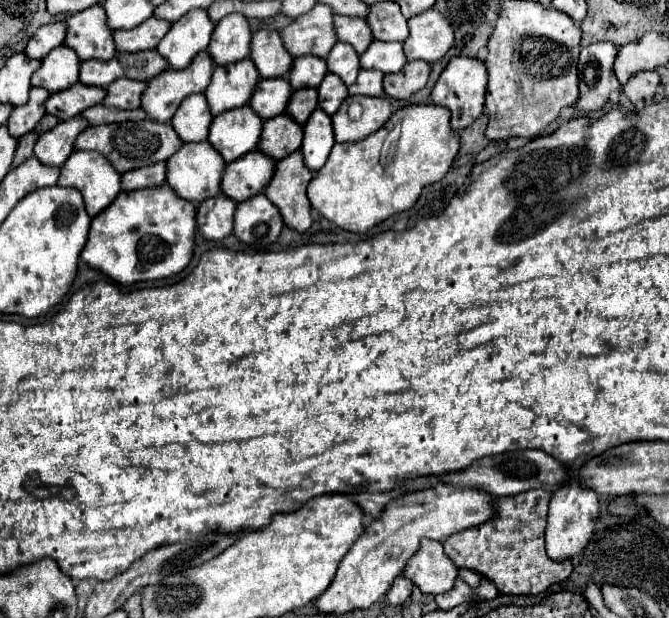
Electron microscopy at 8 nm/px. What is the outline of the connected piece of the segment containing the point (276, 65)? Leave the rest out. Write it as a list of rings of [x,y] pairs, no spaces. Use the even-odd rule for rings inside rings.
[[[260,29],[252,37],[252,53],[250,59],[256,63],[260,77],[286,77],[292,69],[294,57],[286,51],[280,31]]]

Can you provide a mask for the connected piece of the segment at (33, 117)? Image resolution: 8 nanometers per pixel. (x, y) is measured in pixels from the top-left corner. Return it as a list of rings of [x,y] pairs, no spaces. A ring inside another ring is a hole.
[[[34,87],[30,91],[30,101],[22,107],[14,107],[10,119],[8,119],[8,129],[10,129],[10,135],[14,137],[22,137],[26,133],[30,133],[36,123],[46,115],[46,109],[44,109],[44,103],[46,99],[50,97],[50,91],[44,89],[44,87]]]

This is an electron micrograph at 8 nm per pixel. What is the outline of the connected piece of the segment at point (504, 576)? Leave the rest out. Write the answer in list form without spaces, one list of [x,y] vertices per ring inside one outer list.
[[[534,489],[510,497],[498,497],[498,515],[478,527],[450,535],[444,541],[444,551],[460,569],[470,569],[492,581],[500,593],[506,595],[536,595],[550,585],[570,577],[572,563],[552,561],[544,549],[544,529],[548,503],[552,493],[546,489]]]

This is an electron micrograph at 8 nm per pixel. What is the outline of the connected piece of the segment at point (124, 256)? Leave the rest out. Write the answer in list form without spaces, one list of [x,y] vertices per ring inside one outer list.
[[[170,185],[122,191],[114,203],[92,219],[82,261],[104,271],[120,285],[156,281],[184,271],[194,255],[196,203],[186,201]]]

